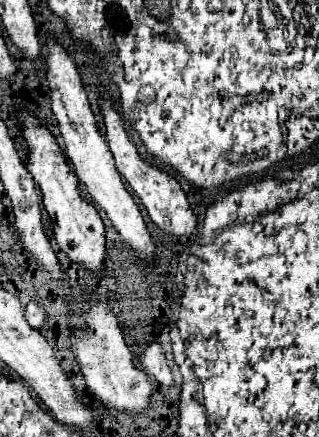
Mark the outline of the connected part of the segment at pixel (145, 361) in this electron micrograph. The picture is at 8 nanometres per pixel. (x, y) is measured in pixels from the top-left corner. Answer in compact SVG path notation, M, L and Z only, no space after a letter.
M153 342L145 348L145 352L141 356L141 368L147 372L147 376L151 380L157 382L159 388L169 390L173 386L173 376L171 376L169 364L167 364L167 358L157 342Z

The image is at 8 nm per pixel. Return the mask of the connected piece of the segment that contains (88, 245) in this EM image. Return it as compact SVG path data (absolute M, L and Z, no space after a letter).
M21 110L19 112L19 124L23 128L23 134L29 144L29 160L27 160L27 170L39 184L43 192L43 204L53 220L53 232L59 248L79 266L89 270L93 276L99 280L105 274L105 258L107 258L107 246L105 246L105 226L99 216L99 212L87 204L79 190L77 190L77 178L75 172L67 166L55 138L51 132L41 126L29 112Z

